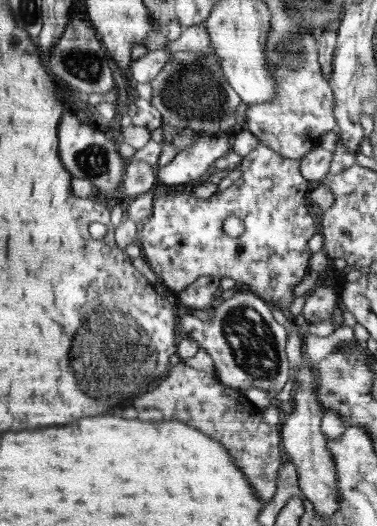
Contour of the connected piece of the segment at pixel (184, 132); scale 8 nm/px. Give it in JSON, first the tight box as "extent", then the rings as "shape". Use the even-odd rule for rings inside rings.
{"extent":[150,46,242,151],"shape":[[[211,46],[208,53],[200,55],[193,51],[175,51],[170,56],[170,61],[150,83],[150,103],[162,116],[162,144],[174,144],[178,150],[183,151],[203,135],[219,135],[238,129],[236,112],[242,98],[226,79],[218,56]]]}

